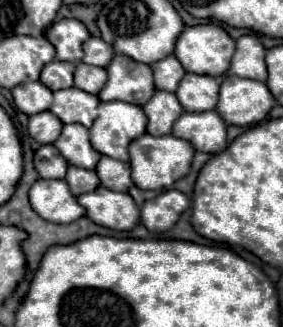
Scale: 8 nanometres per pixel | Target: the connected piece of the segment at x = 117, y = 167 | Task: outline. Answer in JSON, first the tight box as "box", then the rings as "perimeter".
{"box":[97,157,133,191],"perimeter":[[[101,157],[101,161],[97,163],[97,175],[101,179],[101,185],[111,189],[111,191],[129,191],[133,187],[133,179],[131,179],[131,171],[129,171],[129,163],[111,159],[111,157]]]}

